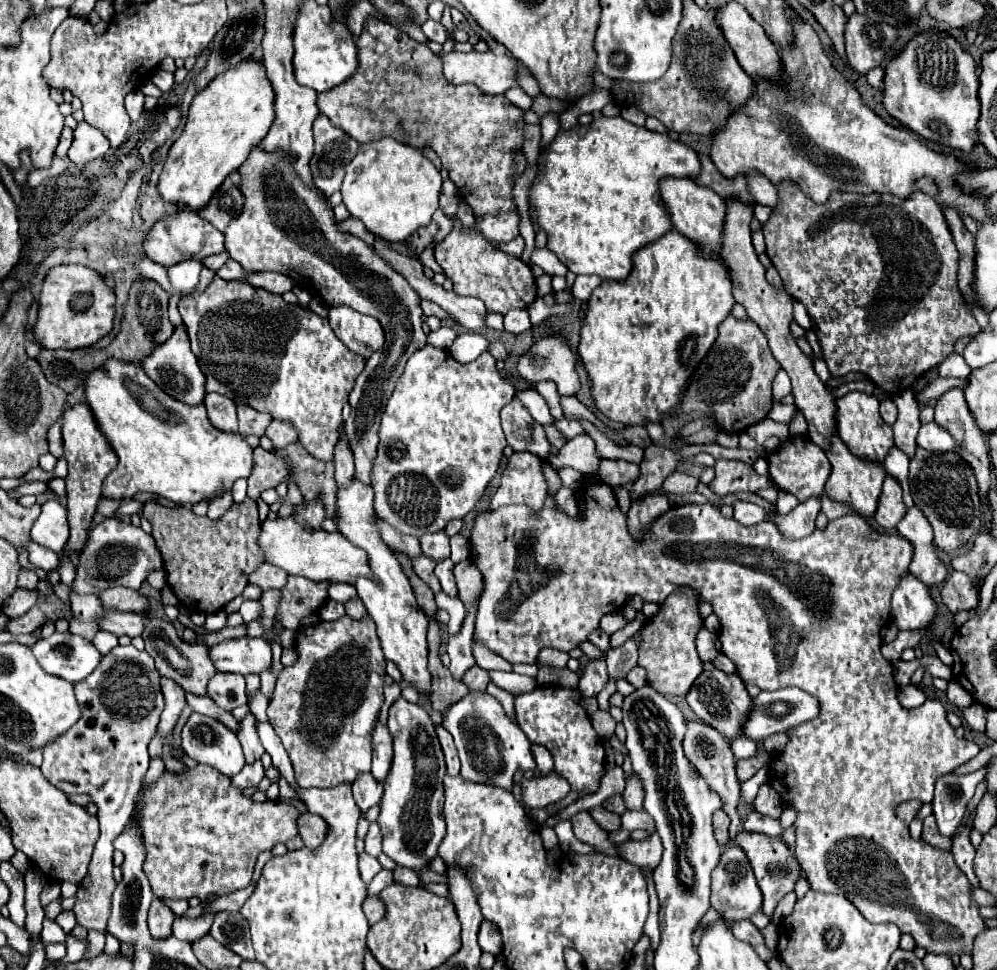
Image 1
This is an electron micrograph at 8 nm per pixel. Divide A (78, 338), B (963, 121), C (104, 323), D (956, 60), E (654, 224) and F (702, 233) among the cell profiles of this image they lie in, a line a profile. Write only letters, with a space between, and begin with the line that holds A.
A C
B D
E
F

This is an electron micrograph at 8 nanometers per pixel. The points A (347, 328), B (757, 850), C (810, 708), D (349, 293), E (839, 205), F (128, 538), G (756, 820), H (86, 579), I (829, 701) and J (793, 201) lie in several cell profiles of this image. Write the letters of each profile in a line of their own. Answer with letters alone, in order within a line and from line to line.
A
B
C
D
E J
F H
G
I

